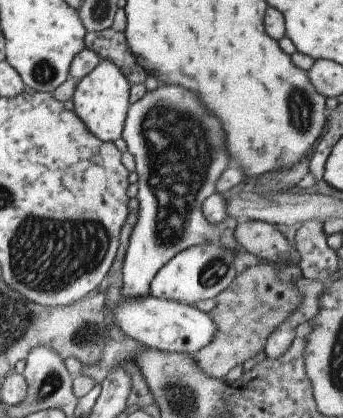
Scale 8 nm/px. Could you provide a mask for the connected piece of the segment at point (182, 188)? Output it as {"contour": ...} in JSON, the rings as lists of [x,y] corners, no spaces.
{"contour":[[[160,86],[154,92],[146,92],[137,103],[129,106],[121,138],[126,141],[127,150],[134,156],[135,170],[139,176],[139,191],[136,196],[139,202],[139,217],[123,262],[122,297],[145,297],[150,293],[152,279],[160,268],[176,254],[190,247],[213,241],[227,247],[234,255],[239,251],[245,252],[235,239],[237,218],[227,216],[222,222],[212,224],[204,218],[201,211],[202,202],[215,193],[218,177],[228,168],[230,162],[224,148],[224,132],[220,122],[198,104],[194,92],[176,86]]]}

